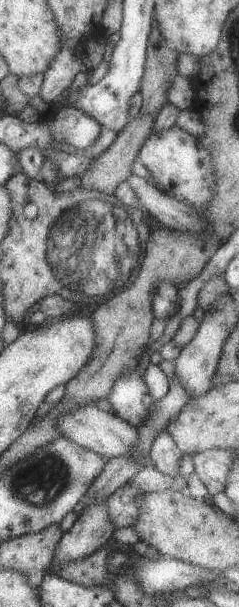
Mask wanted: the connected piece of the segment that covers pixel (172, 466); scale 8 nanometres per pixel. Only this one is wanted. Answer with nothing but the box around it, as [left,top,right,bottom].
[150,430,183,477]

